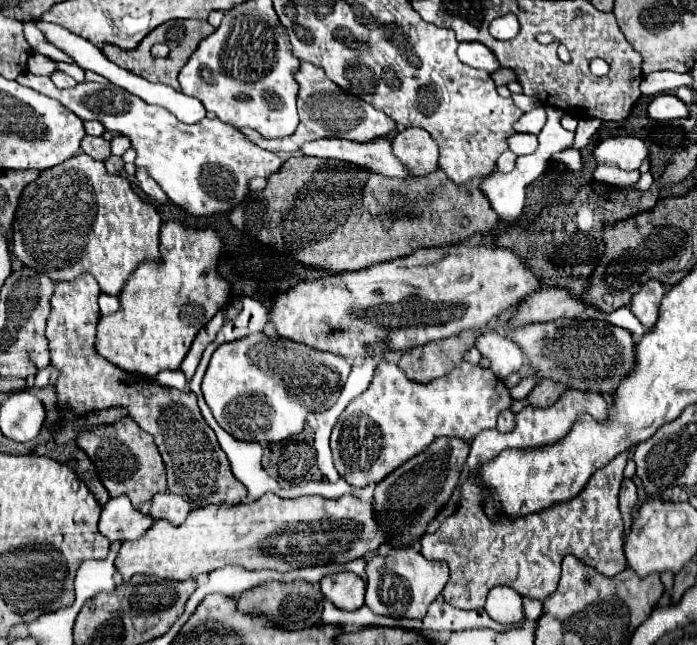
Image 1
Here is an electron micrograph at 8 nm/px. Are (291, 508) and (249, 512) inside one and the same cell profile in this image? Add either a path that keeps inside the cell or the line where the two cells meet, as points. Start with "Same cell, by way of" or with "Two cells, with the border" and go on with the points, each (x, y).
Same cell, by way of (269, 516)

